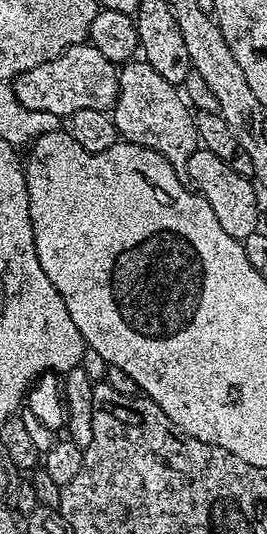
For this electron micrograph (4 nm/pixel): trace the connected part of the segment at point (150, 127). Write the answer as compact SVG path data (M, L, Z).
M134 58L128 64L120 65L117 77L119 94L111 115L118 137L126 144L155 150L155 154L167 158L167 162L177 173L187 173L187 162L191 162L191 154L197 152L199 141L194 113L178 85L167 82L167 78L161 77L156 70L151 70L151 66L141 58Z

